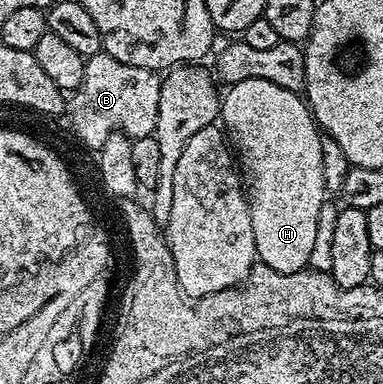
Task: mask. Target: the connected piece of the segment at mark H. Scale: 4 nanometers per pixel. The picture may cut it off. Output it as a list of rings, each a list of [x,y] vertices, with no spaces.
[[[242,80],[231,83],[227,90],[220,104],[219,121],[238,155],[238,166],[246,179],[256,257],[263,265],[274,268],[274,272],[293,274],[308,266],[310,252],[314,252],[318,216],[326,200],[322,176],[321,131],[307,101],[300,94],[278,88],[278,84],[270,84],[270,80]]]

